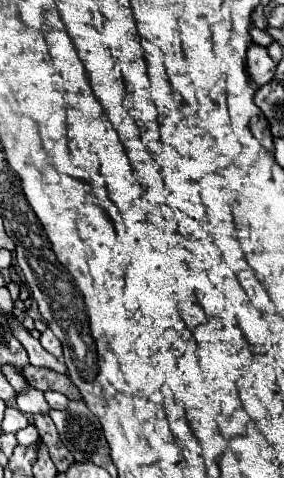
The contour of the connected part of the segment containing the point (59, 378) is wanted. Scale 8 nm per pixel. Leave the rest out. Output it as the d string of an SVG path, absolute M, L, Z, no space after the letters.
M31 364L23 366L23 376L27 378L27 382L39 390L57 390L61 394L65 394L67 398L81 398L77 386L73 386L73 382L57 372L51 372L49 368L35 368Z

